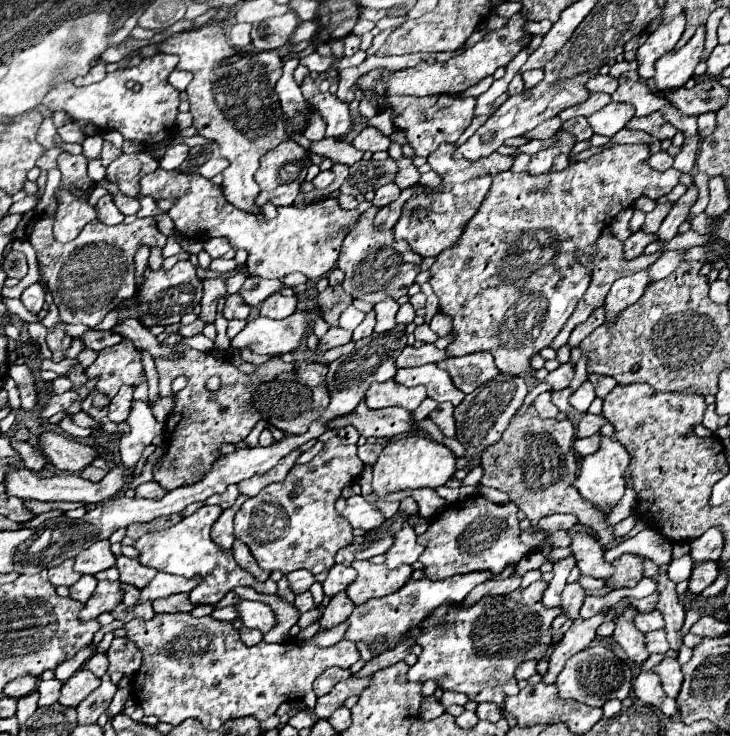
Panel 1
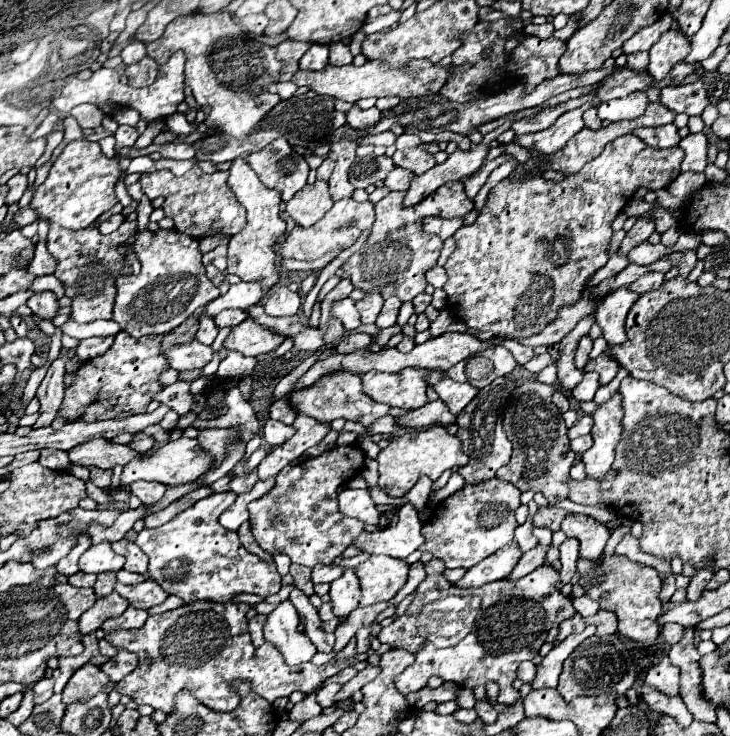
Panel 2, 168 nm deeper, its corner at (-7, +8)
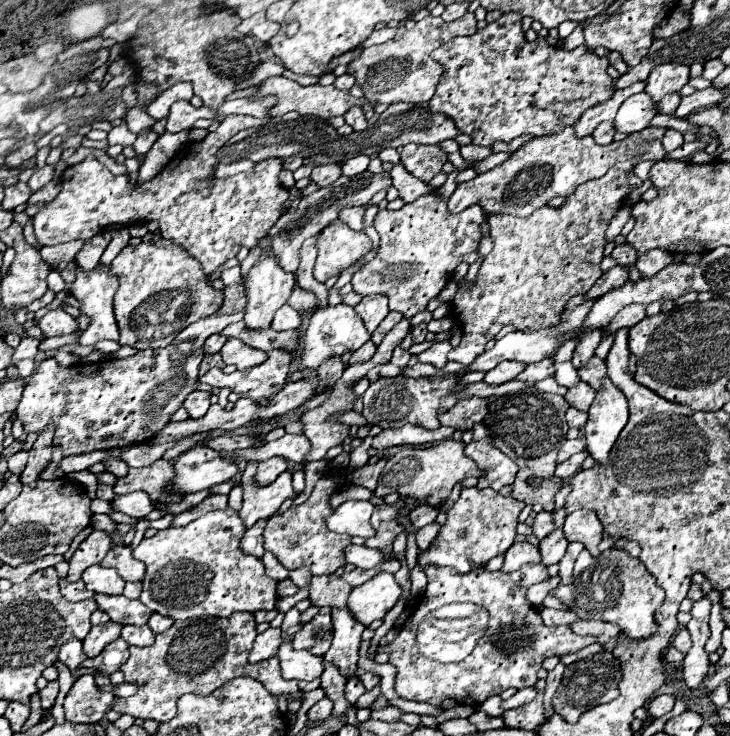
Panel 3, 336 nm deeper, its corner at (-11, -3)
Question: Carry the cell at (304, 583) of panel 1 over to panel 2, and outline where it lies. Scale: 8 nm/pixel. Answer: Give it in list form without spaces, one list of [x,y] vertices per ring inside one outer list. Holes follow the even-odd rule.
[[[318,564],[318,566],[312,570],[312,582],[314,582],[314,584],[334,582],[334,580],[340,578],[342,574],[344,574],[344,568],[342,568],[342,566],[336,566],[336,564],[330,564],[330,566]]]

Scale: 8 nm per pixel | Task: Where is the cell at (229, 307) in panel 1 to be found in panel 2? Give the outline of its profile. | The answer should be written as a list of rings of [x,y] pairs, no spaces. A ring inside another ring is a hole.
[[[224,310],[220,312],[216,318],[214,318],[214,324],[218,328],[226,328],[226,326],[238,326],[242,320],[246,318],[246,312],[244,310]]]

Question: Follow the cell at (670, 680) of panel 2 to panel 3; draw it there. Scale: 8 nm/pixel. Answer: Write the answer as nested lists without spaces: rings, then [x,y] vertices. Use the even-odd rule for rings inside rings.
[[[658,695],[650,701],[648,711],[652,717],[662,717],[666,713],[670,713],[674,707],[674,695]]]

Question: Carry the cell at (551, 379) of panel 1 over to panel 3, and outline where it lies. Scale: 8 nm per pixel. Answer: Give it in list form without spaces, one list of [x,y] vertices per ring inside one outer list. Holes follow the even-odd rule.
[[[592,331],[592,333],[584,335],[584,339],[578,343],[574,357],[572,357],[572,363],[574,363],[576,369],[584,367],[594,357],[594,351],[596,351],[600,339],[602,339],[602,331]]]

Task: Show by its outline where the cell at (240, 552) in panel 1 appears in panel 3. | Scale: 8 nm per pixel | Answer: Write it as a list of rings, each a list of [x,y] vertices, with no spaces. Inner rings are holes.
[[[266,519],[254,523],[242,537],[240,541],[240,549],[248,555],[256,555],[258,559],[262,559],[264,555],[264,547],[262,547],[262,531],[264,531],[264,525],[266,525]]]

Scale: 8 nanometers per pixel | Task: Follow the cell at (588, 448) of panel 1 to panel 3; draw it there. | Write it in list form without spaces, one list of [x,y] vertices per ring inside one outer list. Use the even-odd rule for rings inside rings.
[[[582,451],[582,453],[572,455],[570,459],[566,459],[564,463],[560,463],[560,465],[556,467],[556,475],[558,475],[560,479],[570,479],[572,475],[576,475],[576,473],[582,469],[582,463],[584,463],[586,457],[588,457],[588,451]]]

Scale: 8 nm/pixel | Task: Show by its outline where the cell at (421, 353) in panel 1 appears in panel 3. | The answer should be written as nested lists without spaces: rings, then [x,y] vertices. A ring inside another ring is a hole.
[[[398,345],[396,349],[394,349],[394,355],[392,355],[392,359],[390,359],[390,363],[394,363],[396,367],[406,367],[408,365],[408,361],[410,361],[410,357],[412,357],[412,353],[410,351],[406,351],[406,349],[402,349],[402,345]]]

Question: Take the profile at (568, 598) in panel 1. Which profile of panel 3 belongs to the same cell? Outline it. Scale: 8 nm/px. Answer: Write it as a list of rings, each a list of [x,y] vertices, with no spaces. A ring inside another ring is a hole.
[[[558,661],[558,665],[548,673],[548,677],[546,677],[546,689],[544,689],[544,703],[546,703],[546,707],[548,707],[548,715],[546,717],[550,717],[554,711],[552,711],[552,695],[554,695],[554,691],[556,691],[556,687],[560,685],[560,679],[562,679],[562,673],[564,673],[564,669],[566,669],[566,665],[562,663],[562,661]]]

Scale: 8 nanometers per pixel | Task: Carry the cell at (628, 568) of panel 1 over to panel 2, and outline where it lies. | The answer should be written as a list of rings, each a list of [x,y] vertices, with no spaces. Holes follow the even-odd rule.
[[[602,554],[600,560],[584,560],[578,558],[578,584],[584,588],[584,594],[600,604],[602,610],[610,610],[618,618],[618,632],[630,640],[654,644],[660,632],[656,618],[662,612],[660,594],[660,576],[654,568],[632,562],[626,556],[618,554]]]

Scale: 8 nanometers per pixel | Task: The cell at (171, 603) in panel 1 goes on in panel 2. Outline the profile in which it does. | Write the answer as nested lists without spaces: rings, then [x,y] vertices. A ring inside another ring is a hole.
[[[168,596],[162,604],[158,604],[156,608],[150,608],[148,610],[148,614],[152,616],[152,614],[162,614],[162,612],[168,612],[168,610],[174,610],[174,608],[178,608],[178,606],[182,606],[184,602],[178,598],[178,596]]]

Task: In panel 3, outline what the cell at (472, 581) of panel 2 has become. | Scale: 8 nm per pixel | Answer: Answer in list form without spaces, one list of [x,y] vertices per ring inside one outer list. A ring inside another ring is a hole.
[[[528,541],[524,543],[514,543],[510,547],[510,551],[506,551],[506,559],[504,559],[504,565],[502,565],[502,571],[504,573],[512,573],[524,565],[534,565],[540,561],[540,551],[538,547],[530,545]]]

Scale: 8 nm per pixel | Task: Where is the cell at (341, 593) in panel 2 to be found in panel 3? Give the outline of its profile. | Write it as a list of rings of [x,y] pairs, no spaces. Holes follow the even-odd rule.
[[[348,607],[332,609],[334,639],[332,639],[332,647],[324,655],[346,677],[352,677],[358,669],[358,647],[360,647],[360,641],[362,641],[362,631],[366,629],[352,615],[354,613]]]

